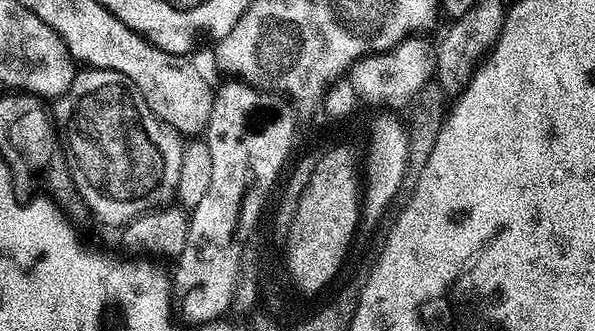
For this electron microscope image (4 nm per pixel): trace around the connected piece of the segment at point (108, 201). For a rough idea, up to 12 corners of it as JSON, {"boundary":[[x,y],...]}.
{"boundary":[[126,75],[55,98],[71,184],[123,227],[175,194],[185,142]]}

